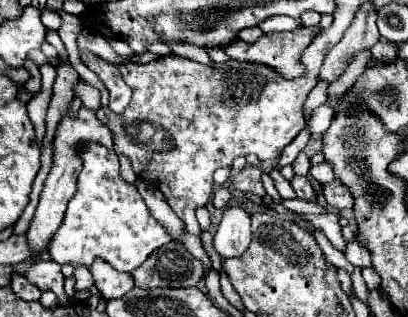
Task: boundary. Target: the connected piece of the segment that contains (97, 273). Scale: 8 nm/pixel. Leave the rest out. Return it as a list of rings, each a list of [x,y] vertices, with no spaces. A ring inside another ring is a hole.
[[[96,260],[96,264],[92,264],[90,272],[94,276],[96,288],[102,292],[102,296],[106,300],[120,298],[134,286],[134,280],[130,274],[116,272],[110,264],[104,264],[104,260]]]

